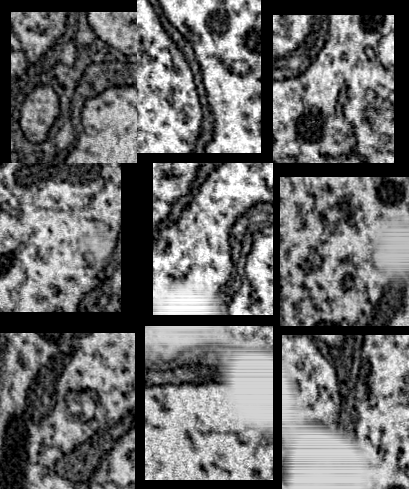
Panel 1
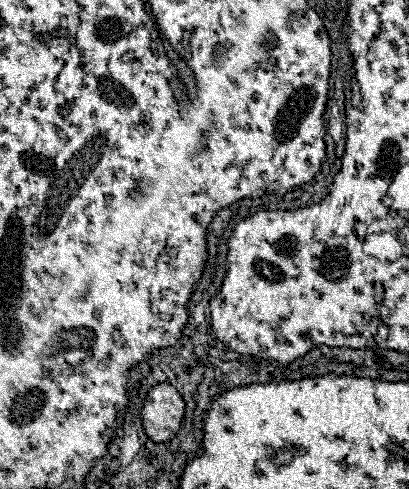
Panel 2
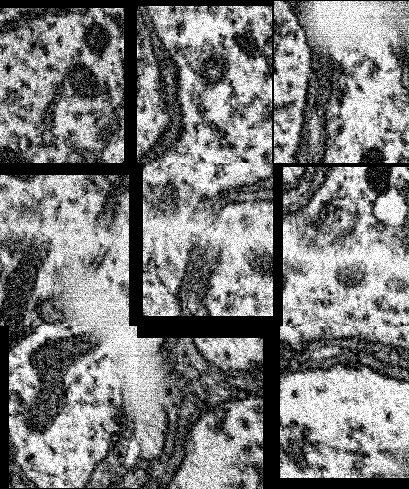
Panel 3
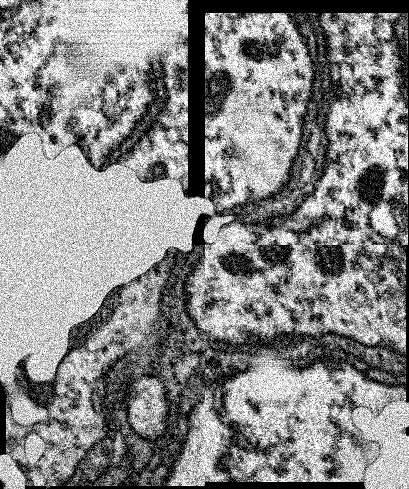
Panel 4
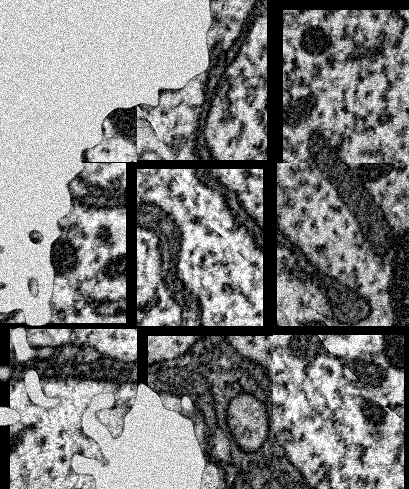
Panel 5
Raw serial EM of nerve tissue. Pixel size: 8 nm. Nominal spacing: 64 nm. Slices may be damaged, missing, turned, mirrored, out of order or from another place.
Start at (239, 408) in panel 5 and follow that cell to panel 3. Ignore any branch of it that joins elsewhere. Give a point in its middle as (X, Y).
(145, 422)

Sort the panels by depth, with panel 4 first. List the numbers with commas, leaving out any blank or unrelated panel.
4, 3, 2, 5, 1

